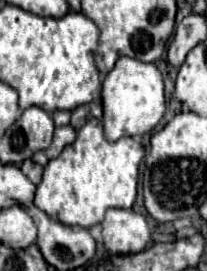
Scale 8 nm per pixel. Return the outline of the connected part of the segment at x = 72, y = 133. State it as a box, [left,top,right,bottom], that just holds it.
[44,124,76,160]

